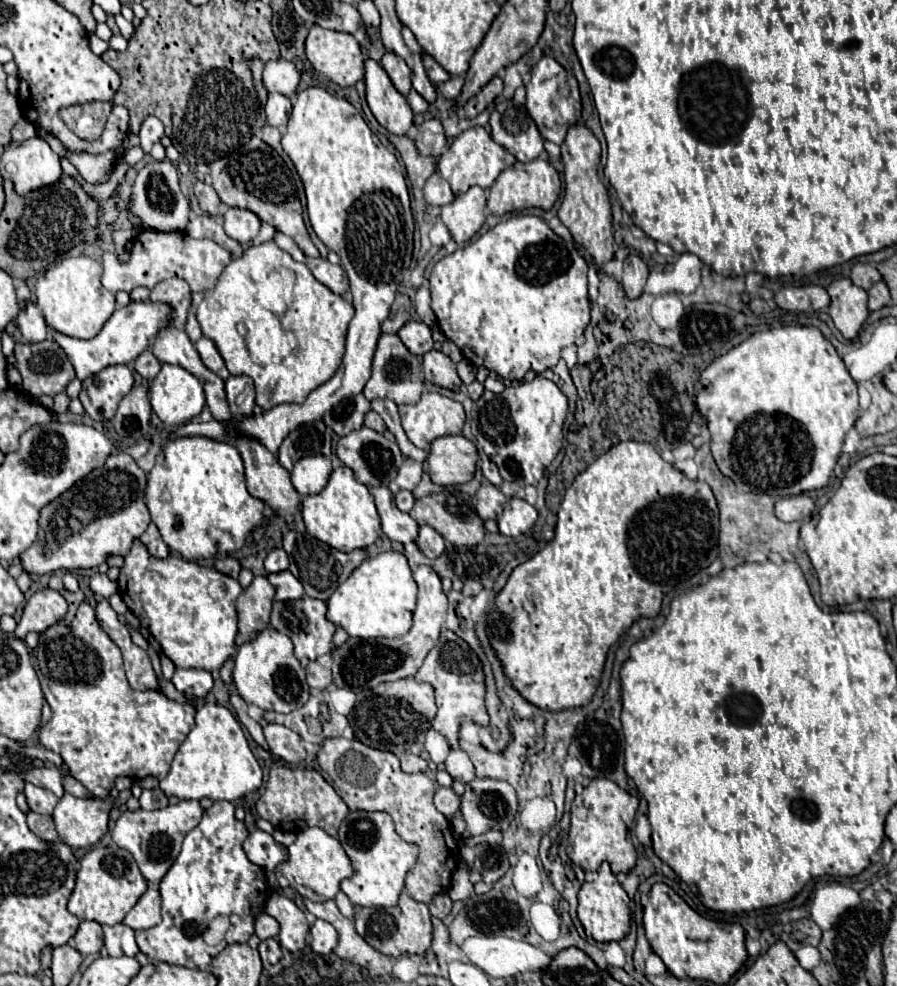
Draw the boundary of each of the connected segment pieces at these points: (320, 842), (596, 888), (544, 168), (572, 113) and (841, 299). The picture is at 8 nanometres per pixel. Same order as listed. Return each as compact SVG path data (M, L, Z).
M323 828L303 830L289 846L289 860L285 860L277 870L289 880L291 888L295 888L303 898L309 898L313 902L325 902L335 898L341 880L353 874L351 862L345 850L341 848L339 840L335 836L329 836Z
M601 864L597 878L591 882L585 882L579 890L579 908L577 908L579 920L585 928L585 934L593 938L595 942L611 942L611 940L623 940L629 934L631 926L631 910L629 910L629 896L617 882L615 874L611 872L609 864Z
M535 158L527 164L515 162L507 170L503 170L499 174L499 178L493 182L493 186L489 188L487 206L489 206L491 214L495 214L495 216L503 216L513 210L525 210L525 208L533 208L533 206L549 210L555 204L555 200L559 198L559 192L561 192L561 178L559 178L557 170L547 160Z
M545 56L531 72L531 82L527 84L527 112L535 120L541 136L545 140L551 140L555 144L561 144L565 140L565 134L571 124L577 122L577 112L581 110L581 96L579 96L579 84L573 74L569 74L561 64L557 64L553 58Z
M849 278L831 282L827 292L831 296L829 316L833 318L837 330L845 340L855 340L869 316L867 292L863 288L857 288Z

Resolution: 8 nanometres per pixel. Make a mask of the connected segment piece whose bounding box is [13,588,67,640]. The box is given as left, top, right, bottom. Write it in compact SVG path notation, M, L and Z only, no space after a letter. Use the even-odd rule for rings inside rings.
M51 588L39 590L27 600L23 618L13 634L25 640L27 632L45 632L45 628L61 622L65 614L67 614L67 602L57 590Z

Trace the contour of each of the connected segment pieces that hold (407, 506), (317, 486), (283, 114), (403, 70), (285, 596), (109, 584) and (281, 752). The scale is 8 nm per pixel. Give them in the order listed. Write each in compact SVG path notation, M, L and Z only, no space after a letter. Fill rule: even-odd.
M401 490L399 494L395 494L395 504L403 512L409 512L413 508L413 502L415 502L415 498L413 498L413 494L409 490Z
M329 456L301 458L291 470L291 484L303 496L317 494L325 488L331 470L333 470L333 462Z
M271 92L269 100L267 100L267 106L265 106L267 124L269 126L277 126L277 128L287 126L289 112L291 112L291 100L287 96L283 96L283 94Z
M387 52L387 54L381 58L381 66L383 66L383 70L387 72L389 80L393 82L393 86L395 86L403 96L407 96L409 90L411 90L411 70L407 68L405 60L401 60L399 56L395 56L393 52Z
M289 570L269 574L269 582L275 586L275 600L297 600L305 596L301 582Z
M97 574L97 576L93 576L93 580L91 580L91 590L97 592L99 596L103 596L103 598L107 600L111 594L117 592L117 582L109 580L105 574Z
M269 724L263 728L265 740L269 744L269 750L273 756L277 756L281 762L289 766L297 766L305 760L307 752L301 744L301 736L281 724Z

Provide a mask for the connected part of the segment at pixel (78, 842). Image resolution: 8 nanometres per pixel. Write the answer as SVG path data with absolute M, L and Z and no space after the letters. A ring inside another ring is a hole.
M63 794L53 810L55 830L69 848L91 848L107 832L109 810L109 800L81 800L71 794Z

